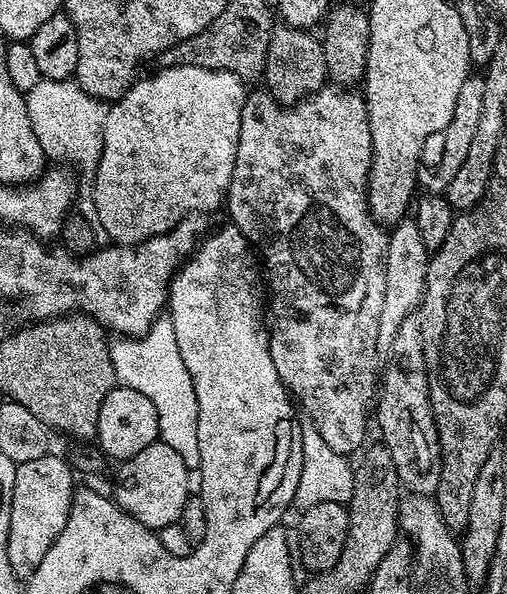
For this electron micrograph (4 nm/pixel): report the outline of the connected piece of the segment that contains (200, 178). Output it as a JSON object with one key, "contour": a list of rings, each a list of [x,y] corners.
{"contour":[[[175,64],[162,69],[156,76],[151,76],[148,80],[143,78],[136,79],[135,83],[127,89],[124,96],[119,97],[109,107],[108,118],[105,121],[104,128],[104,146],[101,150],[101,156],[98,167],[93,172],[95,177],[95,196],[93,203],[99,211],[100,225],[111,228],[112,241],[121,244],[138,244],[141,240],[147,240],[150,236],[164,236],[170,232],[175,225],[187,216],[198,213],[199,208],[220,207],[221,199],[225,194],[225,180],[215,176],[223,167],[230,165],[235,158],[235,151],[239,145],[239,135],[241,134],[241,110],[245,99],[244,81],[232,72],[222,72],[221,70],[209,70],[208,68],[198,68],[192,64]]]}

